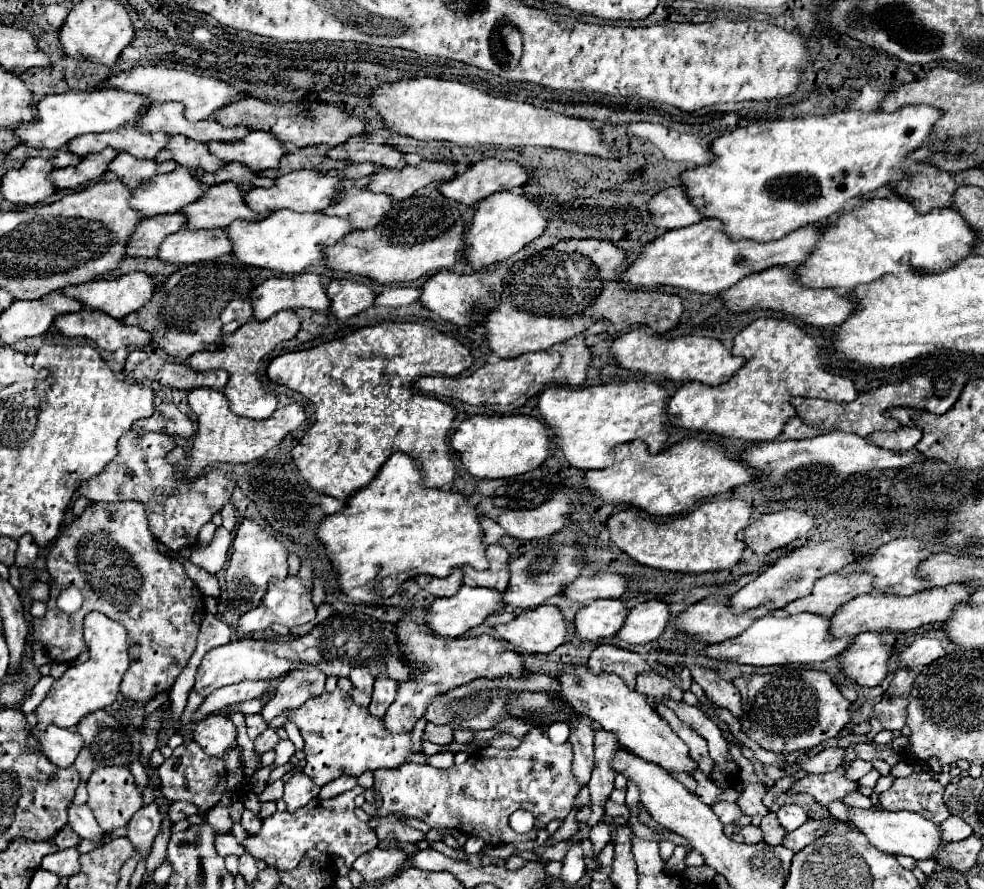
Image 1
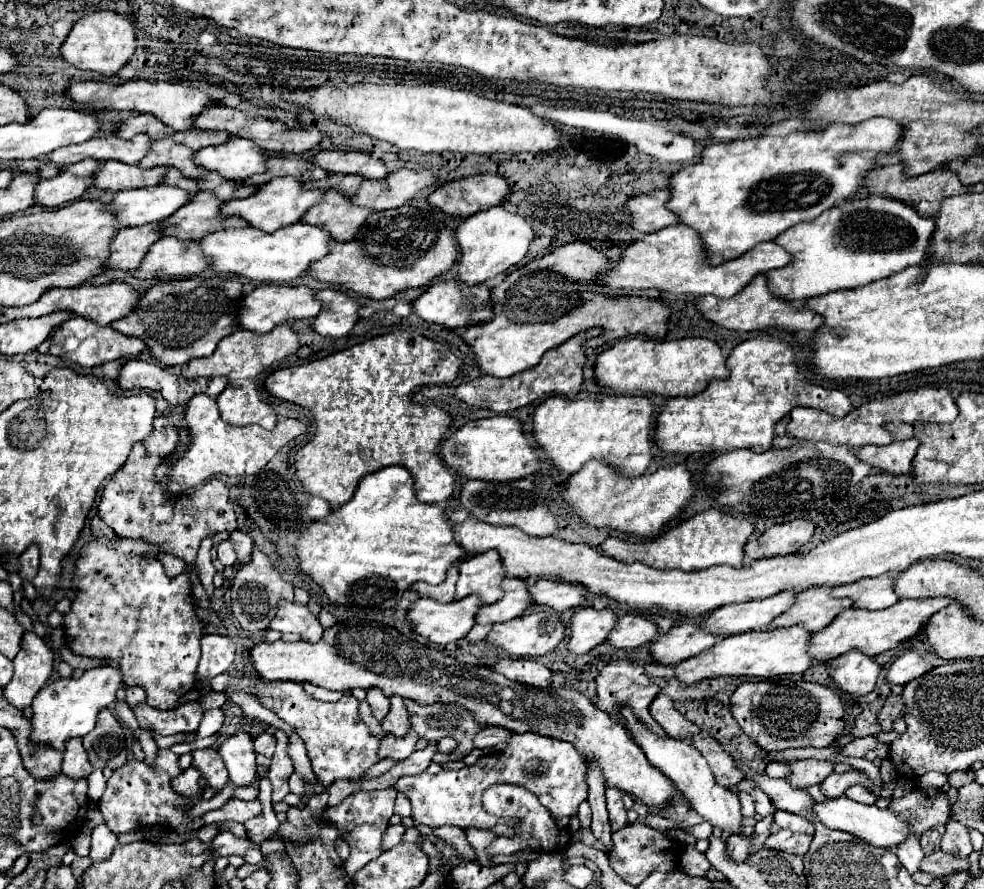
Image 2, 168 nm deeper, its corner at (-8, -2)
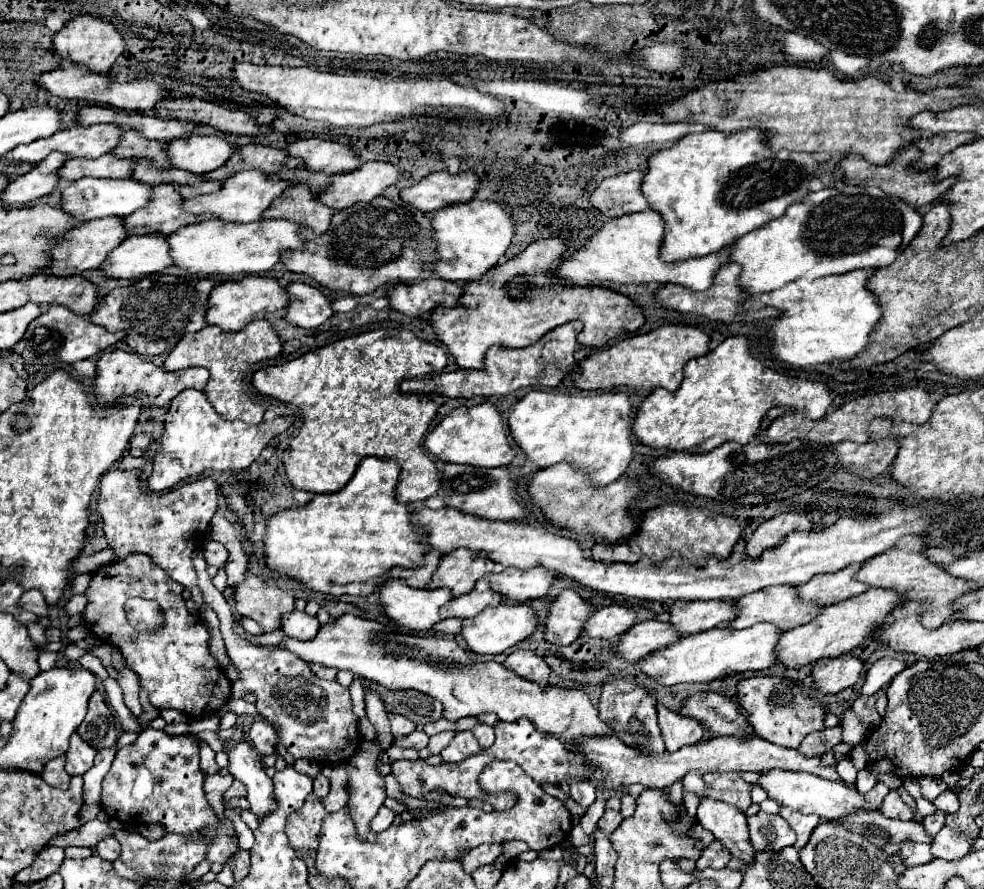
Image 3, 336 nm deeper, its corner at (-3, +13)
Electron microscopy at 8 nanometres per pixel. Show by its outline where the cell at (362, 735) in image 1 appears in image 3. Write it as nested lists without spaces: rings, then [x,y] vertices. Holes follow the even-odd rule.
[[[194,551],[192,555],[194,569],[198,575],[198,587],[202,591],[204,601],[218,613],[220,625],[222,625],[222,637],[226,641],[228,657],[238,665],[240,681],[232,685],[232,699],[242,697],[244,693],[254,693],[258,697],[258,713],[280,731],[280,743],[286,747],[286,751],[294,759],[310,759],[316,763],[338,763],[348,761],[358,745],[360,745],[360,733],[356,715],[352,713],[352,701],[350,691],[342,687],[338,681],[324,681],[318,679],[310,663],[294,657],[288,649],[280,647],[262,647],[258,649],[248,639],[232,633],[232,613],[230,605],[226,603],[224,595],[212,585],[210,575],[206,573],[206,561],[202,551]]]

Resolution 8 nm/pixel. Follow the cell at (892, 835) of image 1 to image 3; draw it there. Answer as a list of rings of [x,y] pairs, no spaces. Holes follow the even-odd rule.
[[[768,769],[766,773],[760,773],[758,785],[768,793],[770,799],[774,799],[778,805],[786,805],[800,813],[814,813],[820,819],[836,819],[850,815],[856,809],[868,809],[868,803],[864,801],[864,795],[854,791],[852,787],[840,783],[840,781],[828,781],[810,773],[802,771],[784,771],[784,769]]]

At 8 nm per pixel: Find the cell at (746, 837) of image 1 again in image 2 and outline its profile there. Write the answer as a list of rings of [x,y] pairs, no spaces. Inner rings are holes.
[[[731,834],[727,838],[727,852],[731,858],[735,858],[735,862],[743,862],[751,848],[753,848],[753,836],[745,836],[745,834]]]

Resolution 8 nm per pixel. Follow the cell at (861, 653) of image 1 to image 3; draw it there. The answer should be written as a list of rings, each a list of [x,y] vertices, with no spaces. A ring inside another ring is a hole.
[[[840,655],[834,659],[820,659],[812,665],[814,687],[822,695],[836,695],[846,687],[852,687],[862,671],[862,661],[852,655]]]

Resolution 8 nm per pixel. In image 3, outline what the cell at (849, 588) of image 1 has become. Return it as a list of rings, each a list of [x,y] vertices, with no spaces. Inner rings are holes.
[[[792,585],[766,587],[766,589],[758,591],[758,593],[750,593],[746,597],[740,597],[736,601],[736,605],[738,605],[738,617],[734,621],[730,621],[732,629],[746,629],[746,627],[752,627],[754,623],[766,621],[766,623],[776,625],[780,631],[788,631],[788,629],[794,629],[794,627],[800,627],[800,625],[812,621],[818,615],[818,609],[820,609],[814,603],[798,601],[798,595],[796,595]]]

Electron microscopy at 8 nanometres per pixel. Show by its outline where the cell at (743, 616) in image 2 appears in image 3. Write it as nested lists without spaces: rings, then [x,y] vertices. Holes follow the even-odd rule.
[[[676,601],[668,613],[678,633],[692,635],[728,625],[736,617],[736,605],[732,601]]]

